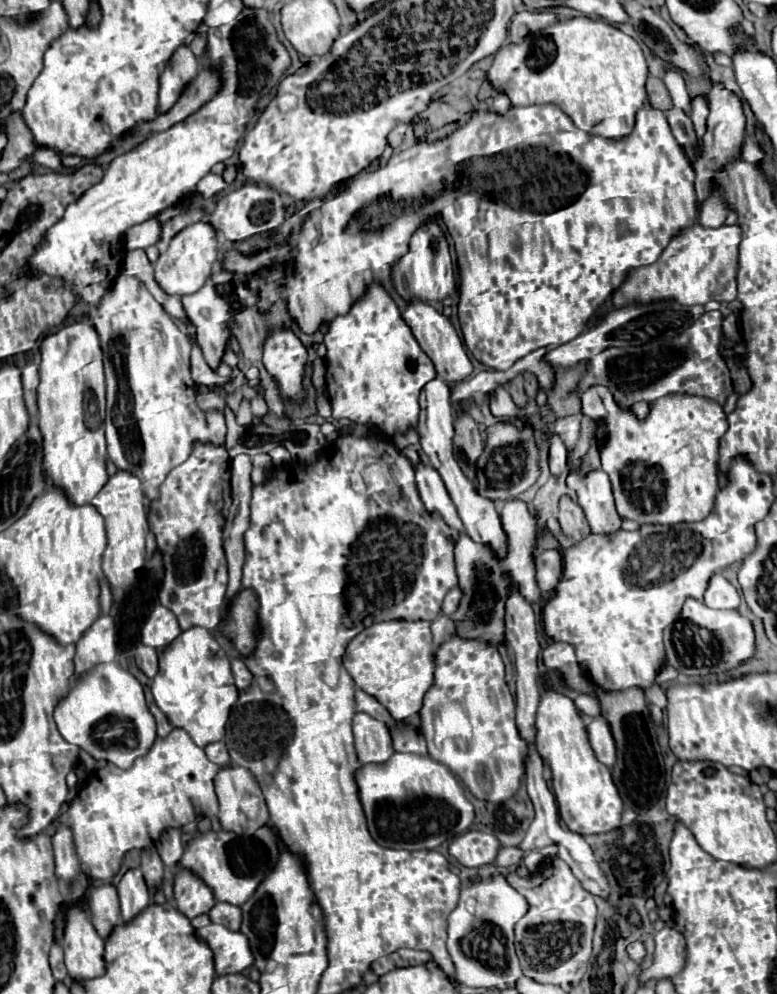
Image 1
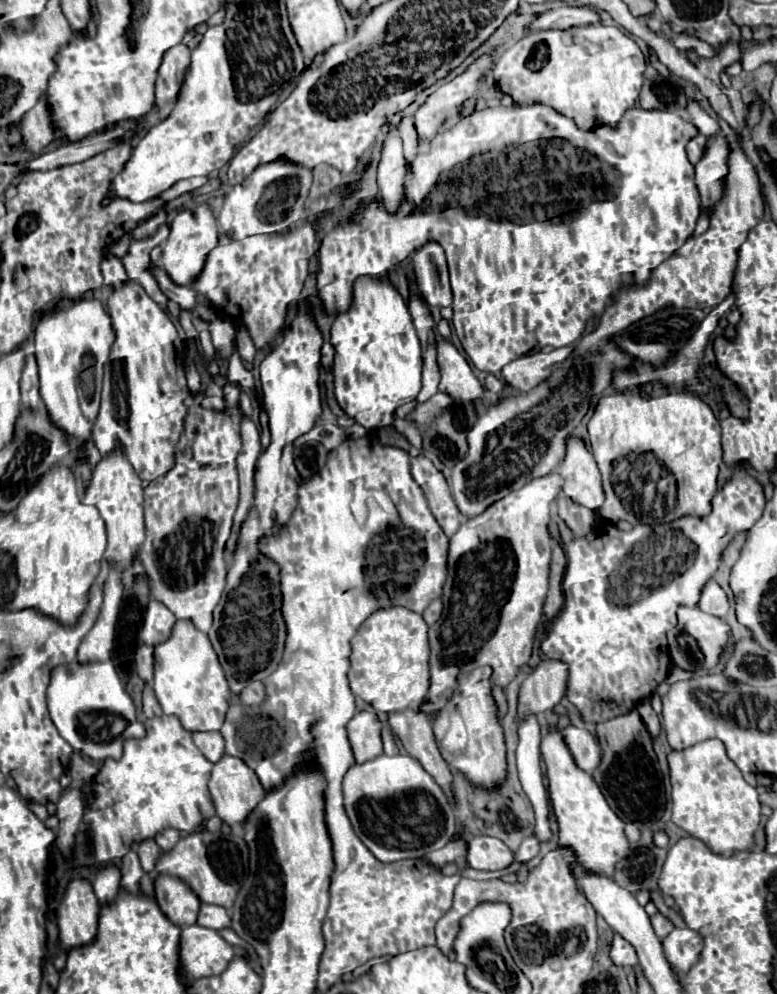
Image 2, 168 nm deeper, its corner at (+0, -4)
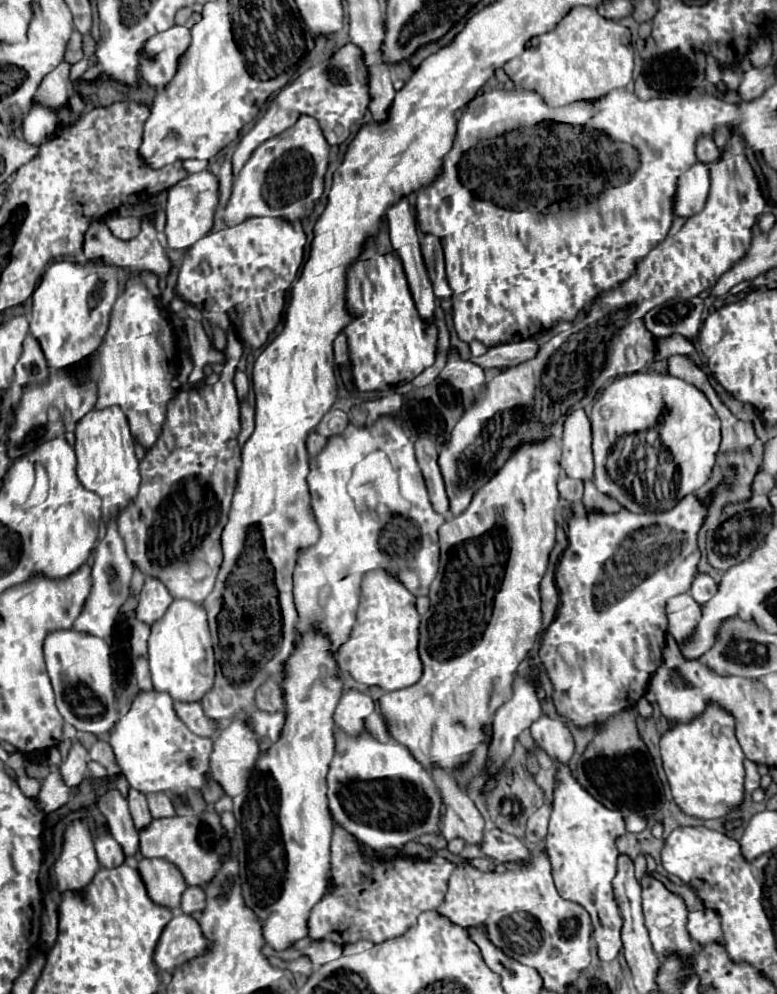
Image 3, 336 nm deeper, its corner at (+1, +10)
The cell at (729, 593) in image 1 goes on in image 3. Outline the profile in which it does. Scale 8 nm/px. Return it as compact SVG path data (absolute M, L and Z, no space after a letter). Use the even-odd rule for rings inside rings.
M697 574L689 592L699 604L705 604L715 594L715 590L717 590L717 584L709 574Z

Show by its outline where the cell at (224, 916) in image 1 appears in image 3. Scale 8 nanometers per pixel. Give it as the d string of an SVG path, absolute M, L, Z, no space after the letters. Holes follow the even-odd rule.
M191 886L183 892L181 896L181 910L185 914L193 914L193 912L201 912L205 906L205 894L199 886Z

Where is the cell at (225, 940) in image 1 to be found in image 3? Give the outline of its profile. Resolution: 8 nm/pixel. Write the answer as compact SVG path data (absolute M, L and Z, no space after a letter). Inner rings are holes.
M187 914L175 916L159 936L155 946L153 962L159 970L173 972L183 962L199 956L207 948L207 940L203 938L197 920Z

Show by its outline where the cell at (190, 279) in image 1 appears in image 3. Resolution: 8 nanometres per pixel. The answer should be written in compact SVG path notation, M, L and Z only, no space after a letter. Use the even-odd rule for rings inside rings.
M201 170L197 174L187 174L181 182L167 188L167 244L173 250L187 250L199 238L203 238L213 226L213 214L219 202L219 178L211 170Z

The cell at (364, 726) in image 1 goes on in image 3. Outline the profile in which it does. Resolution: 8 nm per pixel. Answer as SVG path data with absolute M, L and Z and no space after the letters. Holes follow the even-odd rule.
M359 690L343 692L337 710L335 710L335 724L347 734L363 732L363 718L375 710L375 702L371 696Z

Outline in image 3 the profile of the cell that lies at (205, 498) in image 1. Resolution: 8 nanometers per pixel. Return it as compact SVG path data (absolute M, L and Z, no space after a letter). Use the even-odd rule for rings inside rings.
M229 330L227 342L227 362L223 366L221 378L211 386L199 386L177 392L177 396L167 404L167 416L163 422L161 436L157 442L145 450L145 458L139 462L141 488L127 508L117 514L119 534L125 542L129 558L137 568L159 578L173 598L187 598L203 604L207 594L213 590L219 566L223 562L221 554L221 530L227 524L227 514L231 508L231 496L237 482L239 468L239 400L233 386L233 372L241 358L243 346L235 334Z

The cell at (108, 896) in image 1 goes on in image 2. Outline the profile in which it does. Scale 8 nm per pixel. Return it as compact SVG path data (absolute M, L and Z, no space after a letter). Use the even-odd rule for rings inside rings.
M116 866L102 868L92 880L92 886L94 886L94 894L98 898L100 908L112 904L120 892L120 870Z

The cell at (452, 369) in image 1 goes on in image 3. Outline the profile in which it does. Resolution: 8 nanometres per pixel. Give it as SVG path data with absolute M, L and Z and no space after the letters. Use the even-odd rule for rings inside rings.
M455 352L449 354L449 362L445 364L439 376L447 380L453 388L459 388L465 404L471 404L481 394L483 384L485 384L483 368L475 366L473 362L461 360Z

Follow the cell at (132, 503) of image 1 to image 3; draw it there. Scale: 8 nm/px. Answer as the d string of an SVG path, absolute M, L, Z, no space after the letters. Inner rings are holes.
M119 406L103 410L89 410L75 426L75 454L77 454L77 476L81 484L99 494L103 500L103 520L109 516L117 518L119 510L135 498L139 490L139 462L135 458L135 444L129 432L127 418Z

